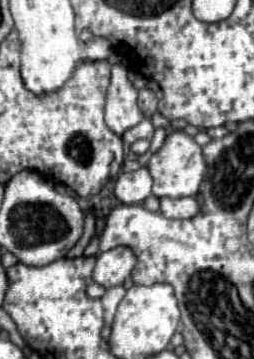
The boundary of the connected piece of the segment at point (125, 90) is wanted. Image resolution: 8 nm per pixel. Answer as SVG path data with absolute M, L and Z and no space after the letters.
M112 66L112 82L108 86L106 96L106 126L118 136L122 136L126 130L134 128L138 122L144 120L144 114L140 112L136 98L138 92L126 78L124 66Z

